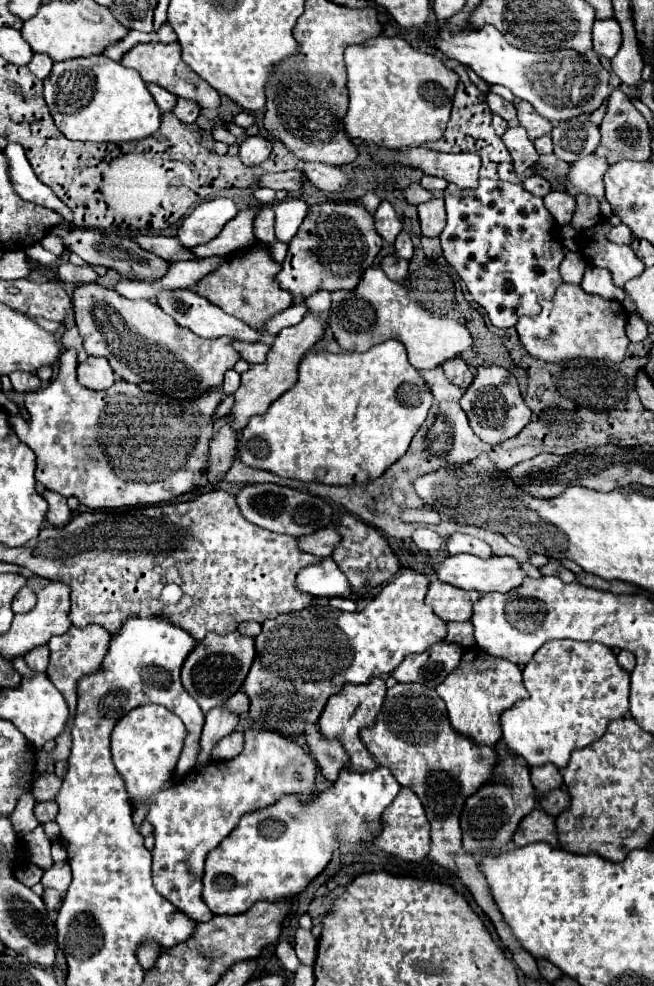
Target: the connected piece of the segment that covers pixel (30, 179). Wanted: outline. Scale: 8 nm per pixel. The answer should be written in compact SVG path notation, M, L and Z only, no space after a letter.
M8 143L4 149L6 157L10 159L10 179L16 189L16 193L24 201L32 201L36 205L48 207L64 217L64 221L72 221L72 211L54 195L54 191L46 185L42 185L40 179L36 179L36 173L30 167L30 161L24 155L22 145L18 143Z

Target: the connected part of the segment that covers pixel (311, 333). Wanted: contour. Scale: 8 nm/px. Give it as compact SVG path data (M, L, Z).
M306 315L298 325L292 325L292 327L286 327L278 333L270 353L268 353L268 359L264 363L258 363L258 365L252 365L246 373L242 373L242 383L238 387L238 391L234 393L234 405L232 405L232 411L226 415L226 417L232 417L232 427L240 433L252 415L258 415L258 413L266 413L268 407L282 395L286 393L288 389L292 389L298 381L298 363L300 359L312 349L312 345L322 337L322 331L324 331L324 319L320 315Z

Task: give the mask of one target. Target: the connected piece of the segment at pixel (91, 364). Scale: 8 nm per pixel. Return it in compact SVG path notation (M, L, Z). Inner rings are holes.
M88 357L78 365L78 381L88 389L108 389L114 385L116 377L106 357Z

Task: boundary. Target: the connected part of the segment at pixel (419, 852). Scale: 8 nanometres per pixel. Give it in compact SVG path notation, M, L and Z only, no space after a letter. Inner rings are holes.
M408 787L400 789L396 799L382 813L382 821L384 821L384 829L382 829L380 837L374 839L374 845L378 849L384 849L386 853L398 855L406 861L422 861L428 855L430 823L426 819L426 813L424 813L424 807L422 807L420 799L416 797L416 793L412 789L408 789Z

